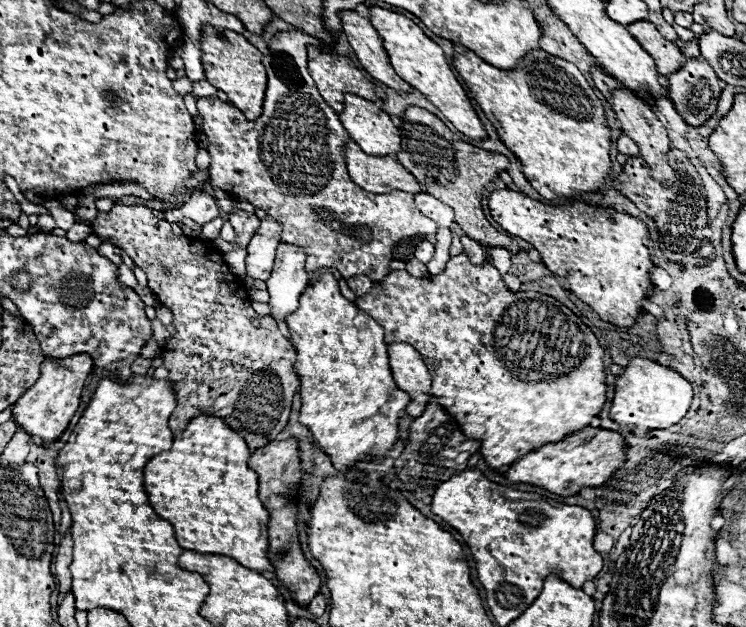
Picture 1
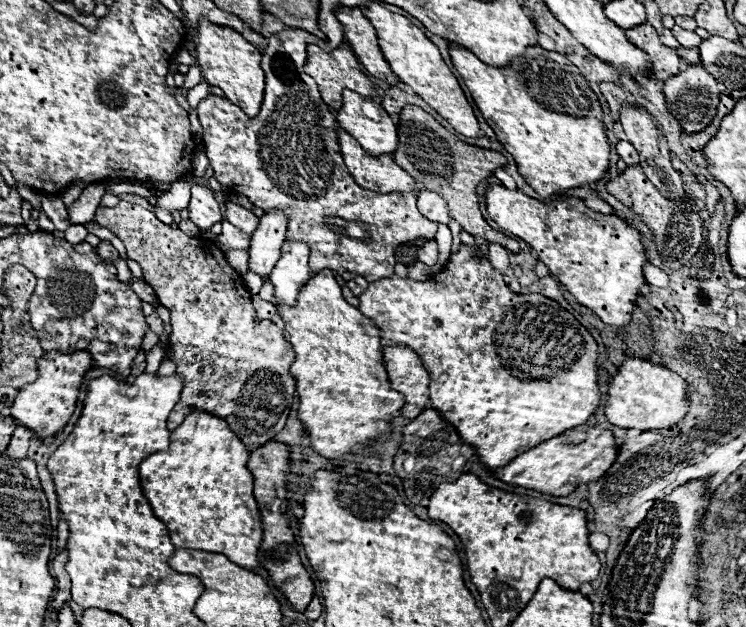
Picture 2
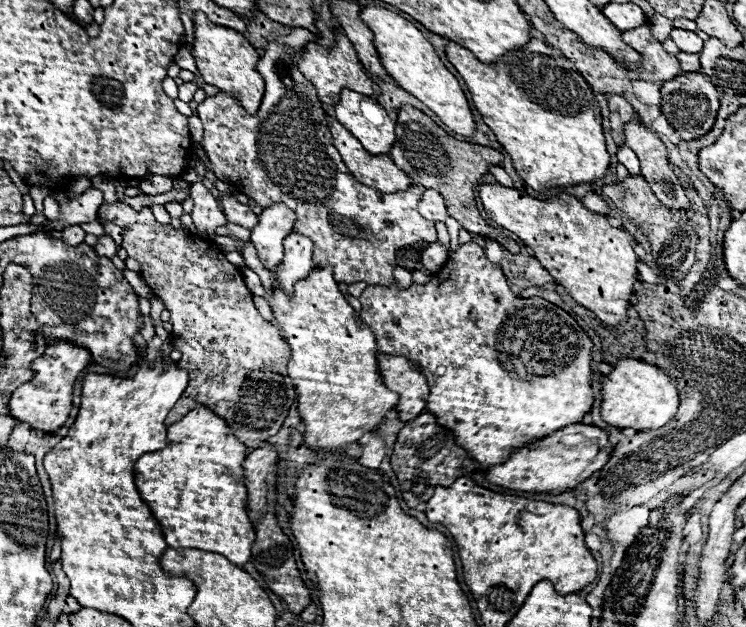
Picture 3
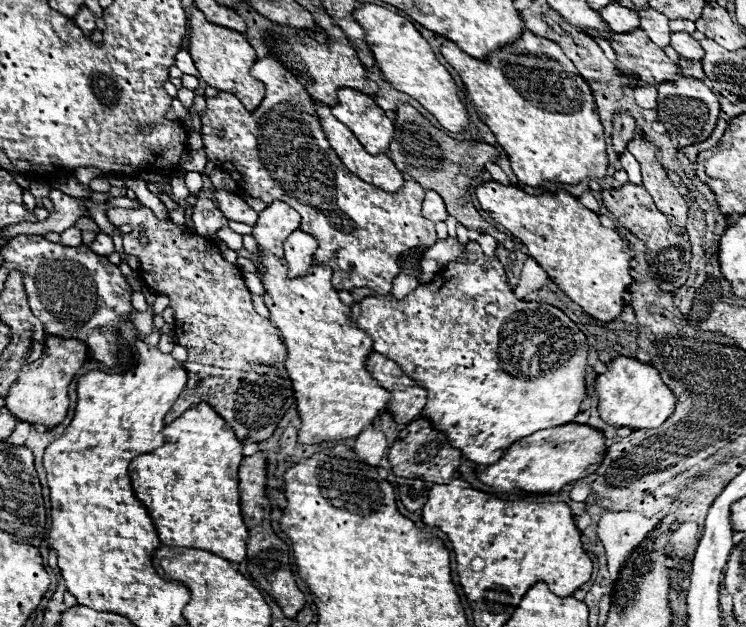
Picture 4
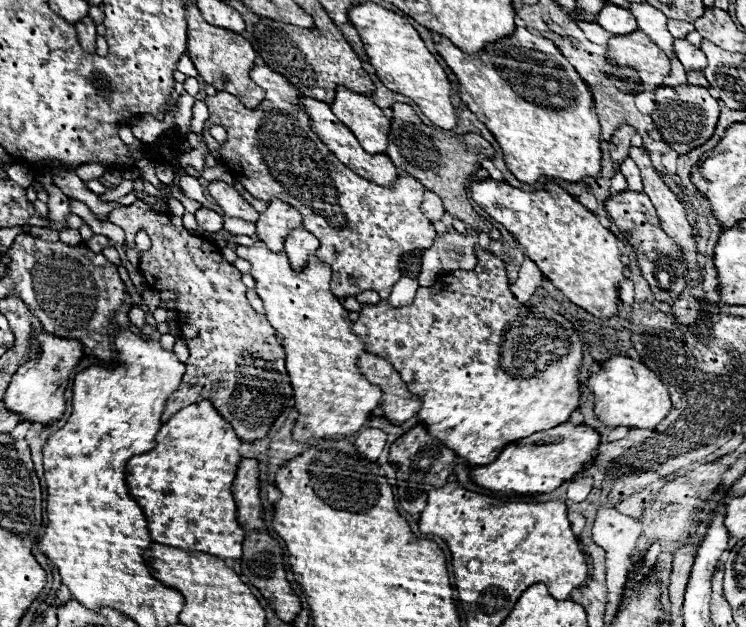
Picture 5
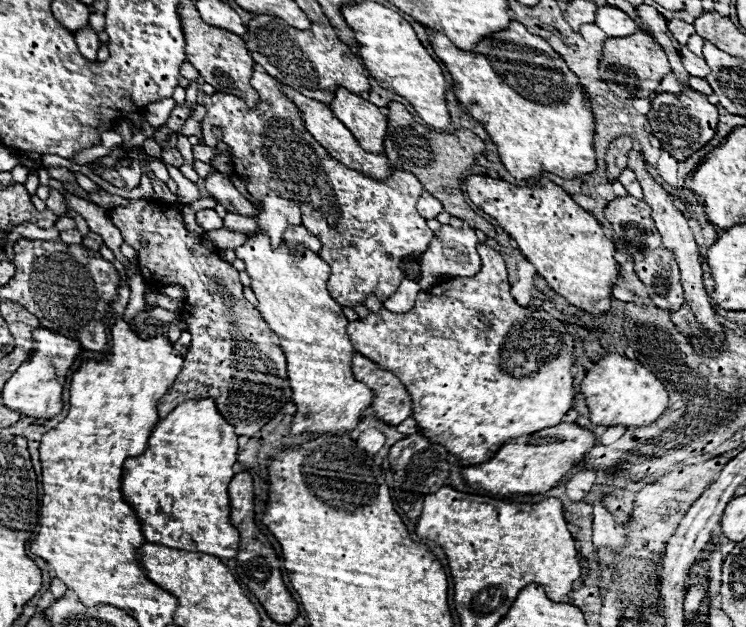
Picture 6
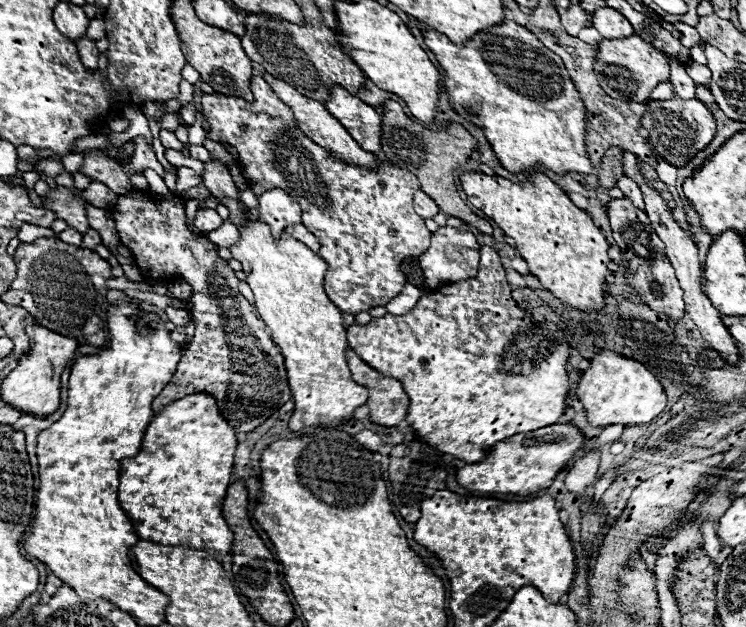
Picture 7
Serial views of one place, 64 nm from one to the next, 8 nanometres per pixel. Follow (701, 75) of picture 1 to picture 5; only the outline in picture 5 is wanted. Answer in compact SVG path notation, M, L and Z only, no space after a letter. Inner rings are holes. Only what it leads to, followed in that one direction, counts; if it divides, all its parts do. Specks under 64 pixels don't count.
M686 84L682 88L658 88L656 90L656 110L650 114L662 140L666 140L680 156L708 142L714 134L718 122L718 100L714 100L706 88Z

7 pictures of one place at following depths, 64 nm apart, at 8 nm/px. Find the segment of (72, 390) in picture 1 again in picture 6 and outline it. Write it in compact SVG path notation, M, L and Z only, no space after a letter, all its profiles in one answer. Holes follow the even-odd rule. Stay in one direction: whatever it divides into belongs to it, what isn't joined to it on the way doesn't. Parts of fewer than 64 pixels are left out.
M36 328L32 332L34 354L8 378L2 388L2 400L8 408L22 412L22 416L32 418L54 418L62 410L62 388L64 376L80 352L80 344L66 336L58 336L46 328Z

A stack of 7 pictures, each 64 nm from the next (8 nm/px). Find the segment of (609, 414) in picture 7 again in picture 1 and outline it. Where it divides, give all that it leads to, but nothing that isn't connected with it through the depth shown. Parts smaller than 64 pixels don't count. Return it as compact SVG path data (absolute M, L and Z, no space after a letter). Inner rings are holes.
M632 358L630 364L624 366L624 372L616 376L610 418L628 430L644 430L644 432L662 430L662 428L670 428L670 426L678 424L686 416L690 404L692 404L692 386L686 378L682 378L678 372L674 372L666 366L660 366L648 358Z

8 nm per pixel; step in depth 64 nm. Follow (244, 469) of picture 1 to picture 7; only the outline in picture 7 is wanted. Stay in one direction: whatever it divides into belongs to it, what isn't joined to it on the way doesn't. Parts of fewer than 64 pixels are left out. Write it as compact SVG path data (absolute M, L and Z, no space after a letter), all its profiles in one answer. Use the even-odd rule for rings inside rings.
M192 394L154 412L140 452L120 462L118 500L140 540L190 546L210 556L230 554L234 534L222 518L222 500L234 452L236 430L222 418L214 398Z

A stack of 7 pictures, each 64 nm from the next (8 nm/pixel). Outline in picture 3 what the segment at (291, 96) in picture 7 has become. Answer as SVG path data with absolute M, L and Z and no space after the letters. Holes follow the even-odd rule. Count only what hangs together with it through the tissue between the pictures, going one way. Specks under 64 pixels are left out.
M326 116L326 122L328 122L328 130L332 134L332 142L334 142L336 150L340 152L344 164L356 176L358 182L362 182L378 192L384 192L384 194L406 190L412 184L412 180L406 176L406 172L402 172L392 162L390 156L368 154L362 148L362 144L342 124L338 124L336 118Z

